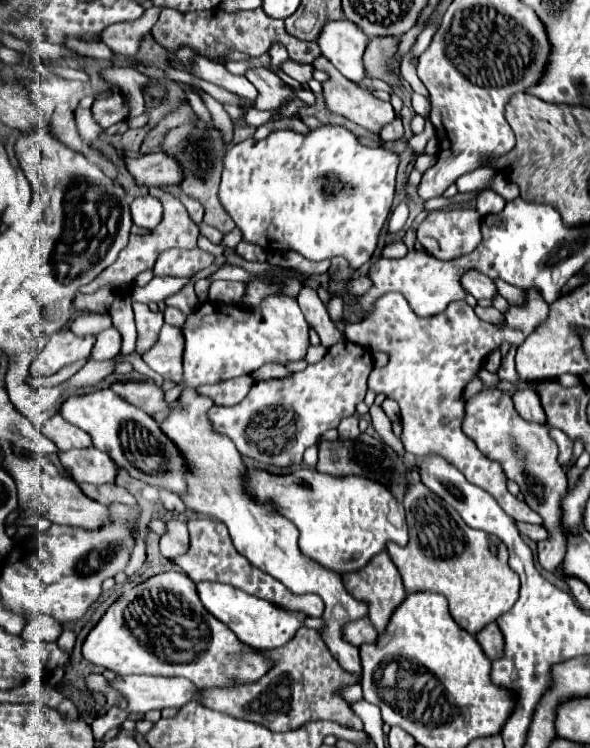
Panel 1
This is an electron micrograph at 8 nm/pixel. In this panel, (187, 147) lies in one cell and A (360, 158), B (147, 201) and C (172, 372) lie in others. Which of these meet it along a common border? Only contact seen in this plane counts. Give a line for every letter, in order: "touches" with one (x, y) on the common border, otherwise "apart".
A: touches (218, 190)
B: apart
C: apart

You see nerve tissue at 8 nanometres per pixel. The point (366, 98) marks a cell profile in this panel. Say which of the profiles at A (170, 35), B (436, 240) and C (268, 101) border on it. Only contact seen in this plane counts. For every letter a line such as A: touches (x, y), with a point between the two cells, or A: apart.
A: touches (314, 60)
B: apart
C: apart

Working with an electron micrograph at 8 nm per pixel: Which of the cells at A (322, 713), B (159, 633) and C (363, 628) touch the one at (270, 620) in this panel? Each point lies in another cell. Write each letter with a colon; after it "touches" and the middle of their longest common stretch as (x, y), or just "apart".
A: touches (284, 644)
B: touches (222, 622)
C: apart

